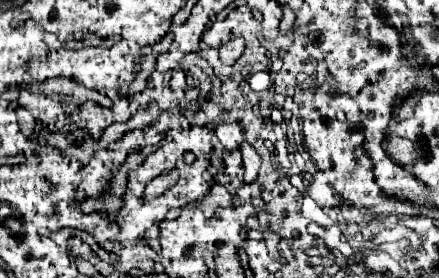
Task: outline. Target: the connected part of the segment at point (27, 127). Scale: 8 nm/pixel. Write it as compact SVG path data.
M21 106L16 108L16 114L20 124L20 130L22 130L22 133L26 137L31 138L34 133L36 120L32 117L32 115L30 115L30 112L27 109Z

